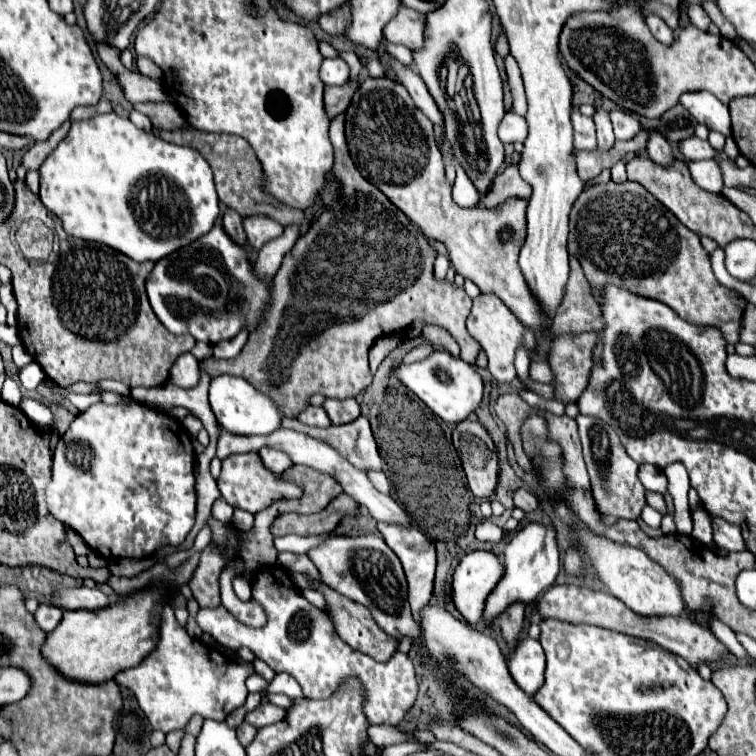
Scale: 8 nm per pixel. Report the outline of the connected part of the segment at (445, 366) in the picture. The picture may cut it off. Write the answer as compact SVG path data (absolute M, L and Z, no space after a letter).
M434 350L428 358L414 364L400 364L394 370L396 378L414 392L438 418L448 424L458 424L466 420L482 400L482 378L480 374L466 364L462 358L454 358L446 350Z

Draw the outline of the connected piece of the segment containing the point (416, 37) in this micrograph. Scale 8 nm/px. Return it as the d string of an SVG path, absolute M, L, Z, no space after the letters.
M402 6L396 18L392 18L384 28L384 38L392 44L402 44L412 52L424 46L424 16L412 8Z

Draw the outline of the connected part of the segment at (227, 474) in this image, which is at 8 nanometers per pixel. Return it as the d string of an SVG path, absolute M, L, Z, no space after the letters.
M248 452L248 454L232 454L232 458L222 460L222 472L218 478L218 488L222 498L240 510L246 512L260 512L264 508L268 508L272 502L276 500L296 500L302 496L302 488L296 486L290 480L282 480L282 476L272 474L270 470L266 470L266 466L260 462L258 452Z

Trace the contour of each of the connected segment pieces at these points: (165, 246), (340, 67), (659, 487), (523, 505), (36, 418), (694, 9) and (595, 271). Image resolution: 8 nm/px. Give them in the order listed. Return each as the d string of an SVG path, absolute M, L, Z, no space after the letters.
M114 112L110 114L100 114L96 118L84 120L84 122L72 122L72 128L68 132L68 136L58 144L58 148L46 158L46 162L40 166L40 200L44 202L44 206L56 214L64 226L64 230L68 234L72 234L74 238L82 238L82 240L92 240L92 242L100 242L106 244L114 250L120 250L122 254L126 254L128 258L132 258L134 262L158 262L160 258L172 254L174 250L180 250L184 246L188 246L190 242L194 242L196 238L204 236L208 230L212 230L218 214L220 214L220 202L218 202L218 194L214 188L214 180L212 180L212 170L208 166L208 162L192 148L186 146L176 146L170 142L164 142L162 138L154 136L152 132L144 132L140 128L136 128L128 118L122 118Z
M324 58L320 66L320 78L326 86L340 86L348 82L348 64L342 58Z
M642 464L640 466L640 480L644 484L646 490L650 492L658 492L658 494L666 494L668 492L668 480L664 476L664 472L656 466L650 466L650 464Z
M520 488L520 490L514 492L514 506L524 510L524 512L532 512L532 510L538 508L538 500L536 500L534 494L530 494L528 490Z
M22 398L22 402L20 402L18 408L20 408L34 424L38 424L38 426L52 426L54 416L52 416L52 412L50 412L50 408L48 408L46 404L42 404L42 402L34 400L34 398Z
M690 6L688 8L688 16L690 16L690 22L700 28L700 30L708 30L708 24L710 24L710 18L706 18L706 12L702 6Z
M610 180L582 192L570 214L568 252L572 256L578 256L596 300L600 298L600 288L604 288L606 284L616 284L670 306L686 322L718 328L728 344L736 344L740 340L740 322L748 300L716 280L710 266L710 254L702 248L700 238L690 230L684 230L676 216L666 210L644 186L636 182L616 184Z

